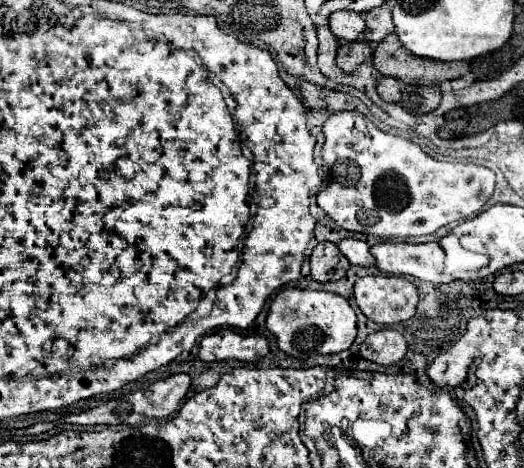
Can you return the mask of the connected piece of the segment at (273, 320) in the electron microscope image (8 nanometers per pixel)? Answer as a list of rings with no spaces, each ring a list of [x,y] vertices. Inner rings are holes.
[[[283,289],[281,293],[277,293],[267,315],[267,329],[277,337],[279,349],[297,359],[345,351],[357,337],[355,311],[345,297],[307,289]]]

